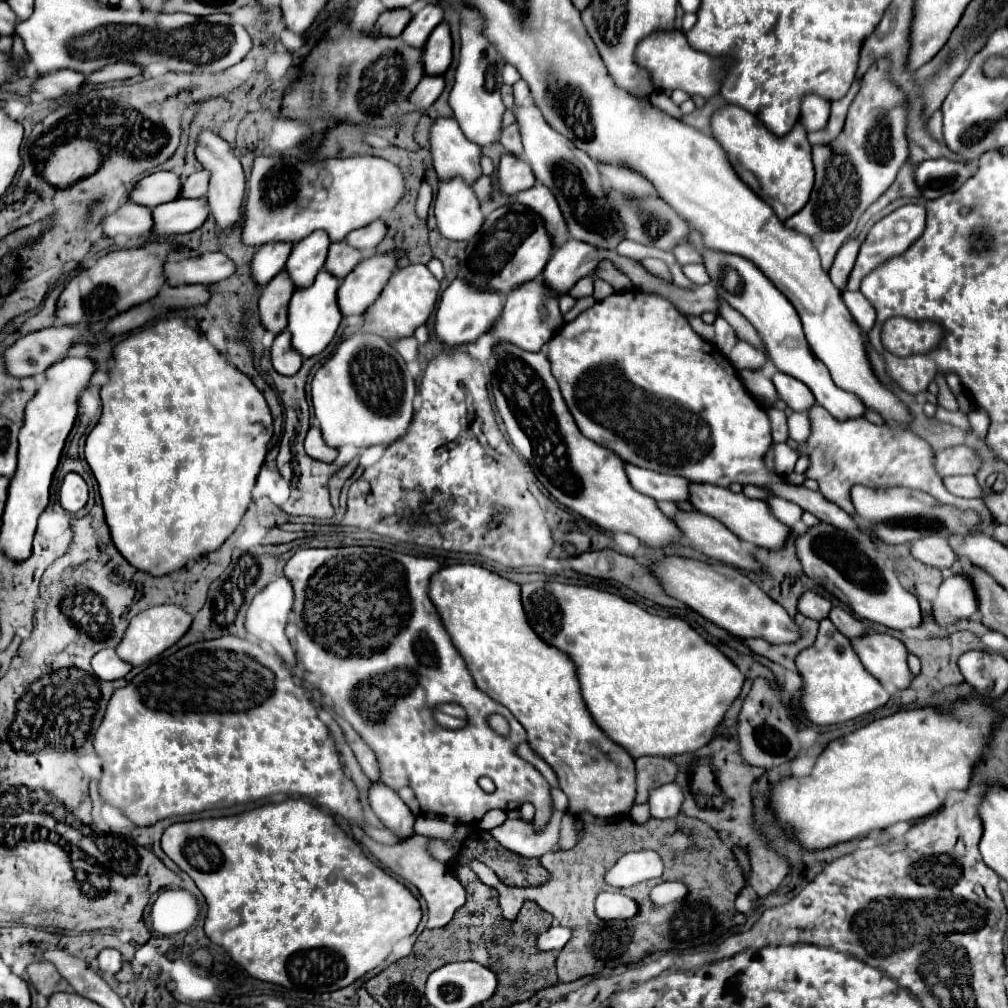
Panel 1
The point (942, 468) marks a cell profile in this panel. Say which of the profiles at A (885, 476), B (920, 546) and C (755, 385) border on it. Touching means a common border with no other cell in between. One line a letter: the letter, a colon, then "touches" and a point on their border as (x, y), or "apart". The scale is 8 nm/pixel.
A: touches (935, 468)
B: apart
C: apart

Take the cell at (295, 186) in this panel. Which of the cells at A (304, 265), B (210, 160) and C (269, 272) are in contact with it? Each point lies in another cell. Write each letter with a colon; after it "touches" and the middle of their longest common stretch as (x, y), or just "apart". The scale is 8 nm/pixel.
A: touches (311, 233)
B: touches (244, 201)
C: touches (276, 241)

